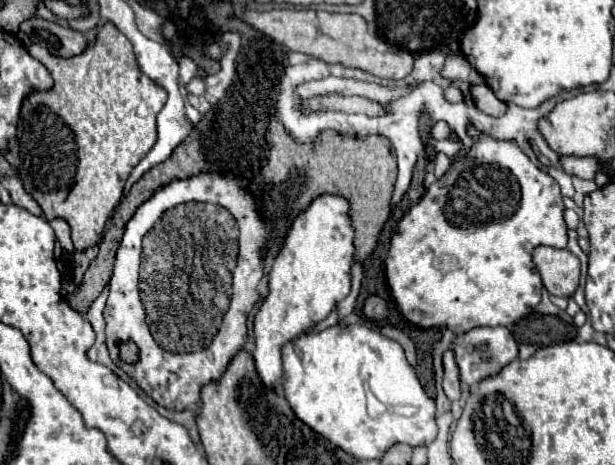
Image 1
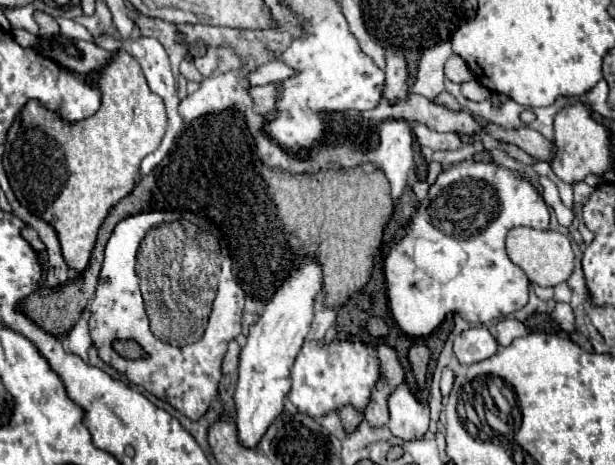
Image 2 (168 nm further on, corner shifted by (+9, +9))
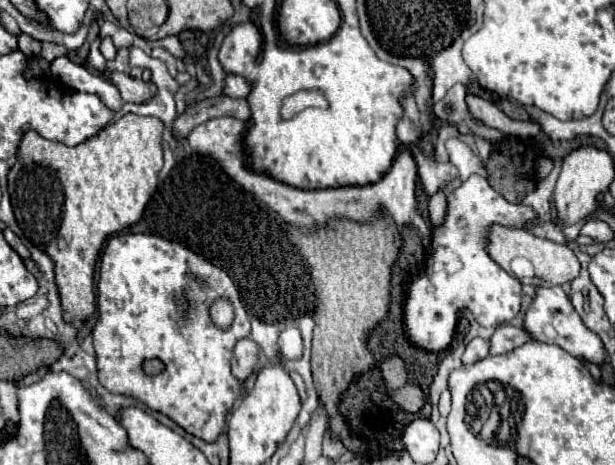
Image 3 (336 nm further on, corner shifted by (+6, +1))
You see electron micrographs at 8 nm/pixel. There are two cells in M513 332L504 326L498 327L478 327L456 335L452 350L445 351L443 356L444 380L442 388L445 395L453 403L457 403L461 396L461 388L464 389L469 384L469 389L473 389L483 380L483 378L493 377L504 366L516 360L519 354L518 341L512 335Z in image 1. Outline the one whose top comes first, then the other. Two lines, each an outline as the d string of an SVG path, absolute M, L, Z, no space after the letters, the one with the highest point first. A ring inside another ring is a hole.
M504 326L498 327L478 327L465 332L465 334L456 335L452 344L454 358L460 371L461 383L469 389L473 389L483 380L483 378L493 377L504 366L507 366L513 360L516 360L519 354L518 341L512 335L513 332Z
M452 350L444 352L442 364L445 374L442 388L445 391L446 397L453 403L457 403L456 400L459 400L461 388L464 389L464 386L461 383L460 371Z

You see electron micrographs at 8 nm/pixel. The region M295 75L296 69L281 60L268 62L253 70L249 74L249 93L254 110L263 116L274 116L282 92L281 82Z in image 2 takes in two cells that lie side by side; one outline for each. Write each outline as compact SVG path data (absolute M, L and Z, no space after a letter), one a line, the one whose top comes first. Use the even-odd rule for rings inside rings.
M274 60L260 65L249 74L251 86L264 86L268 84L281 84L297 75L296 69L281 60Z
M281 84L251 86L249 93L254 102L254 110L263 116L274 116L281 92Z

